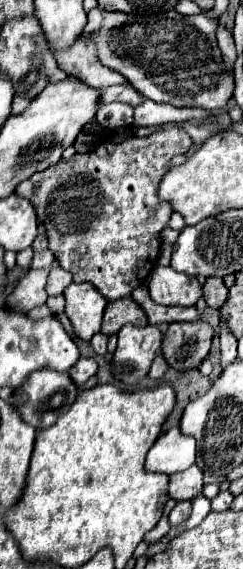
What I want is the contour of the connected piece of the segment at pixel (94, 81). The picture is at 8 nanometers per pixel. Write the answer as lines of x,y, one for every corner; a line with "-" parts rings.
82,34
78,36
78,42
74,42
74,46
60,50
56,54
56,60
58,60
58,66
68,76
76,76
82,82
86,82
98,90
126,82
126,78
122,74
100,64
94,42
90,42
90,38
84,38

